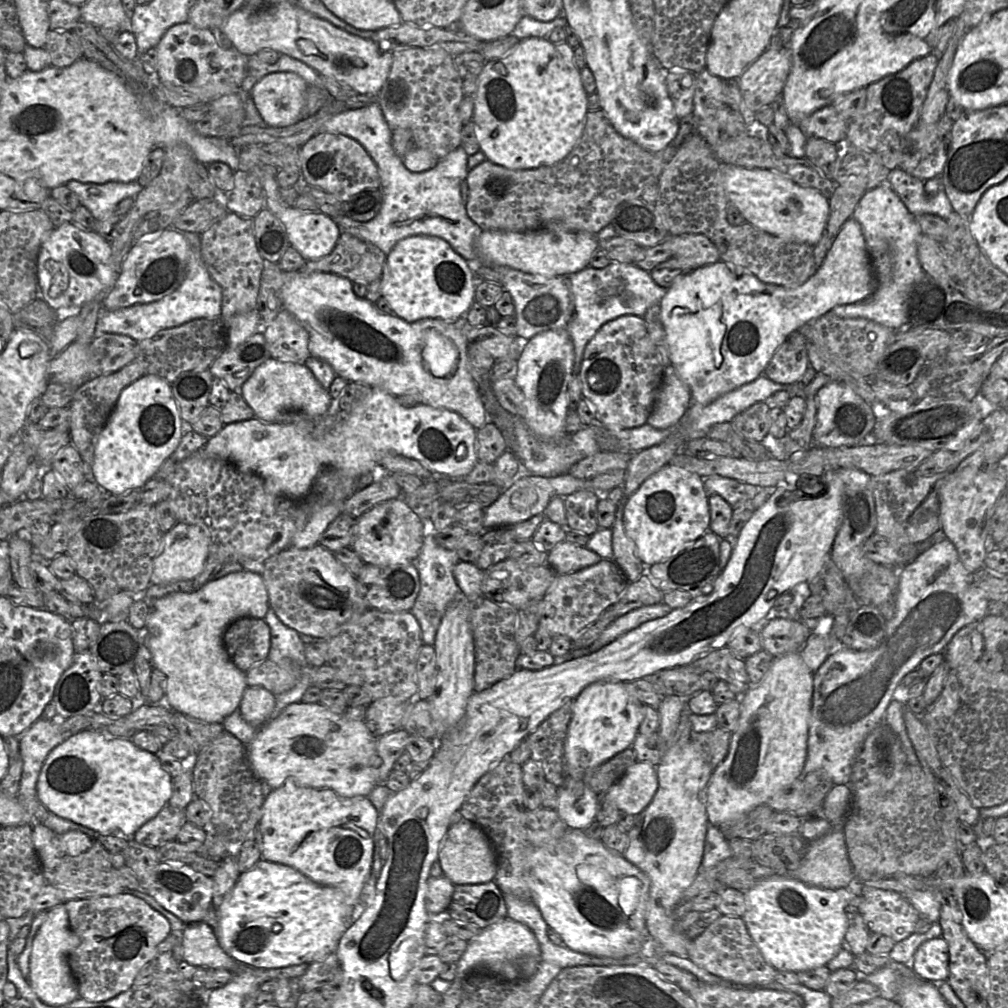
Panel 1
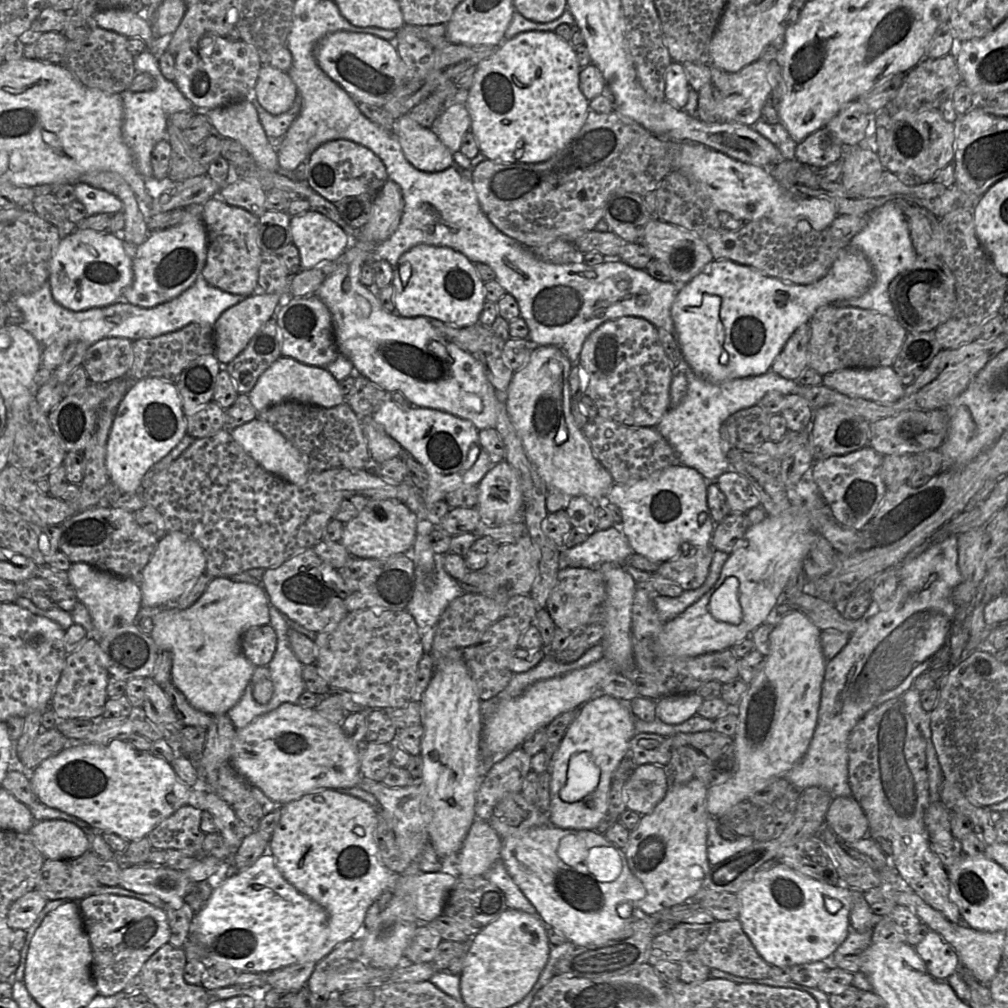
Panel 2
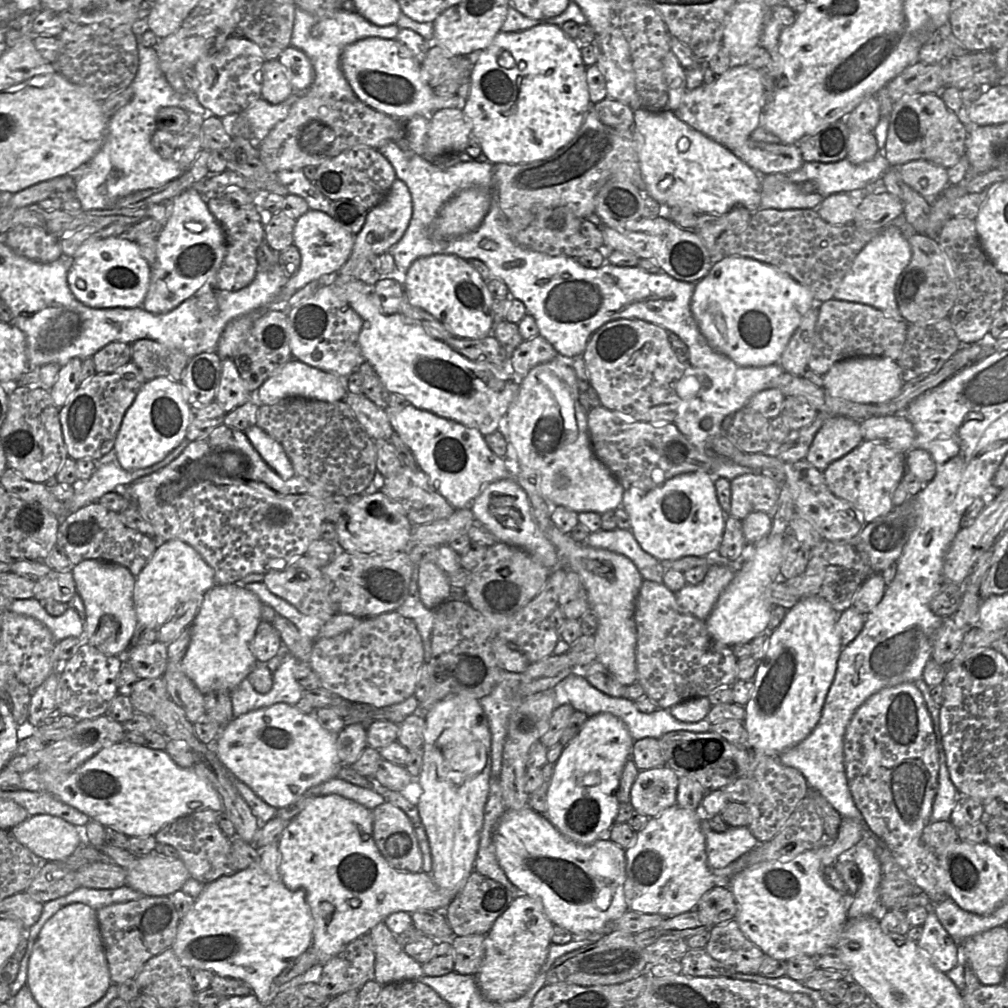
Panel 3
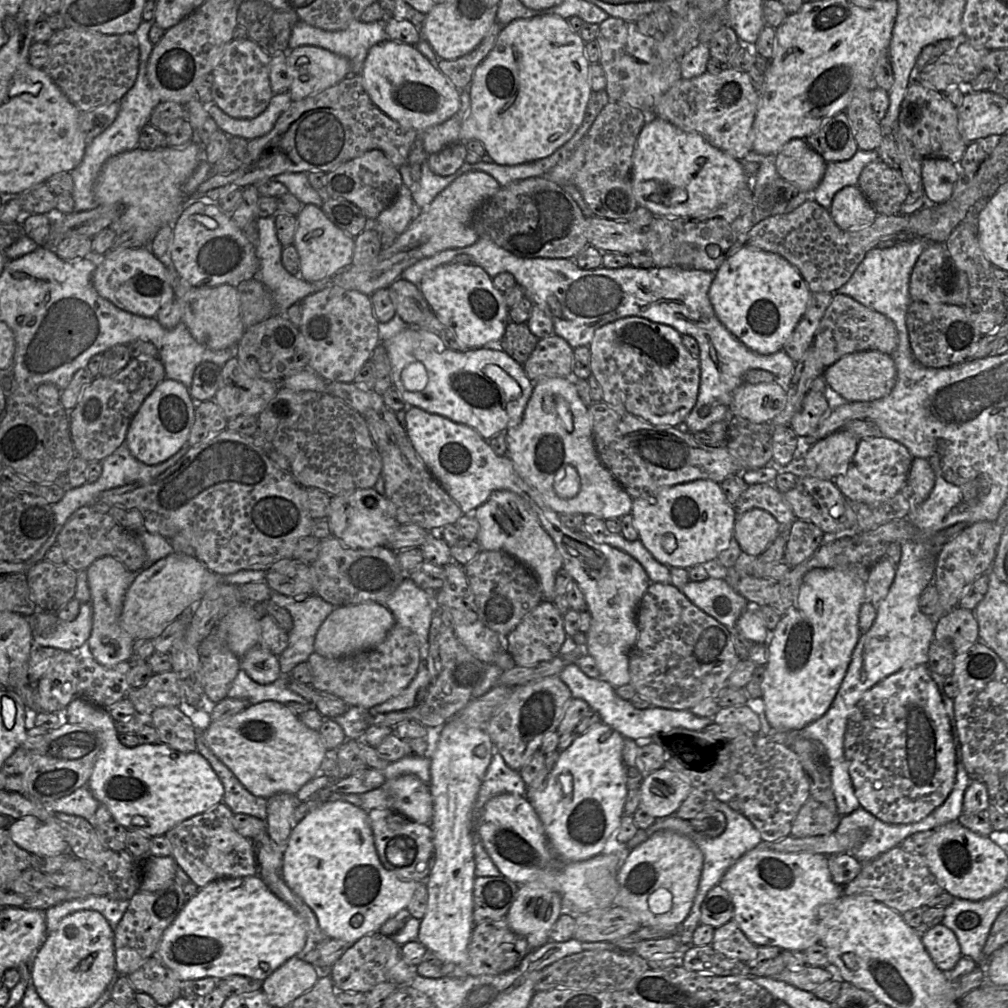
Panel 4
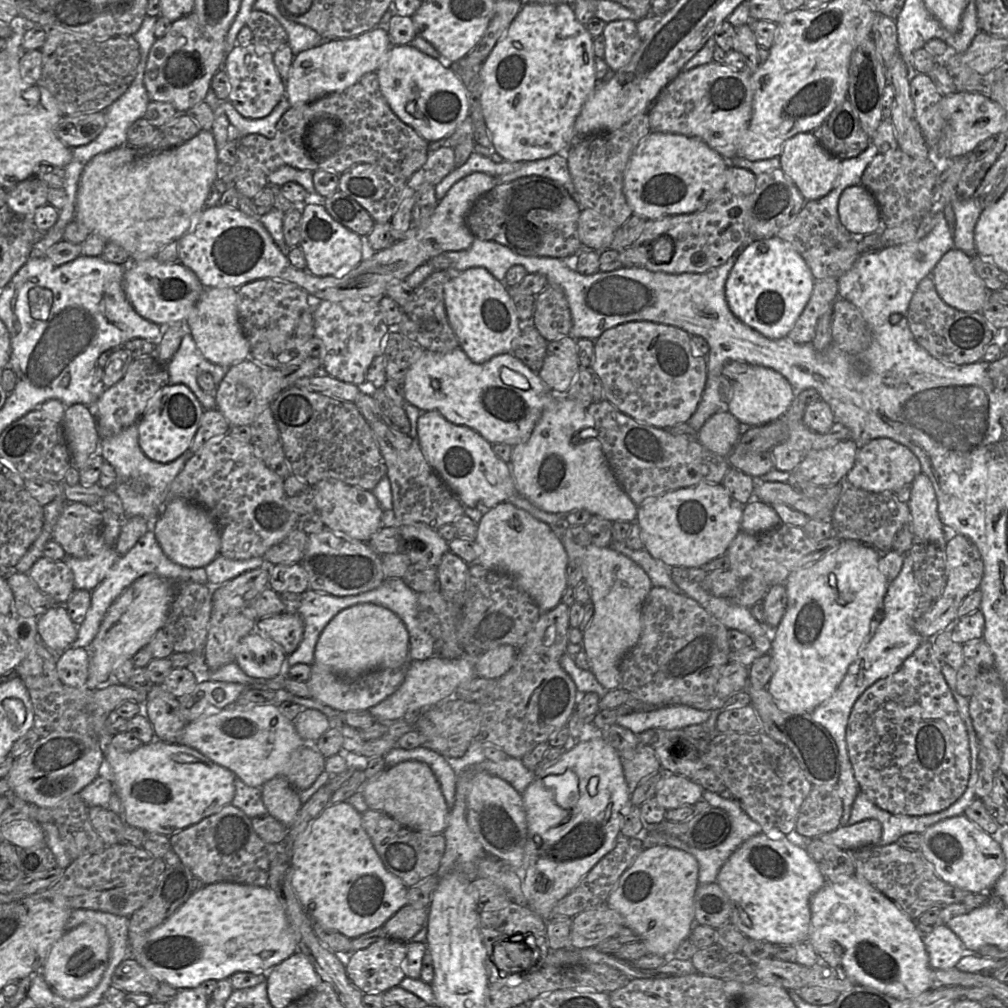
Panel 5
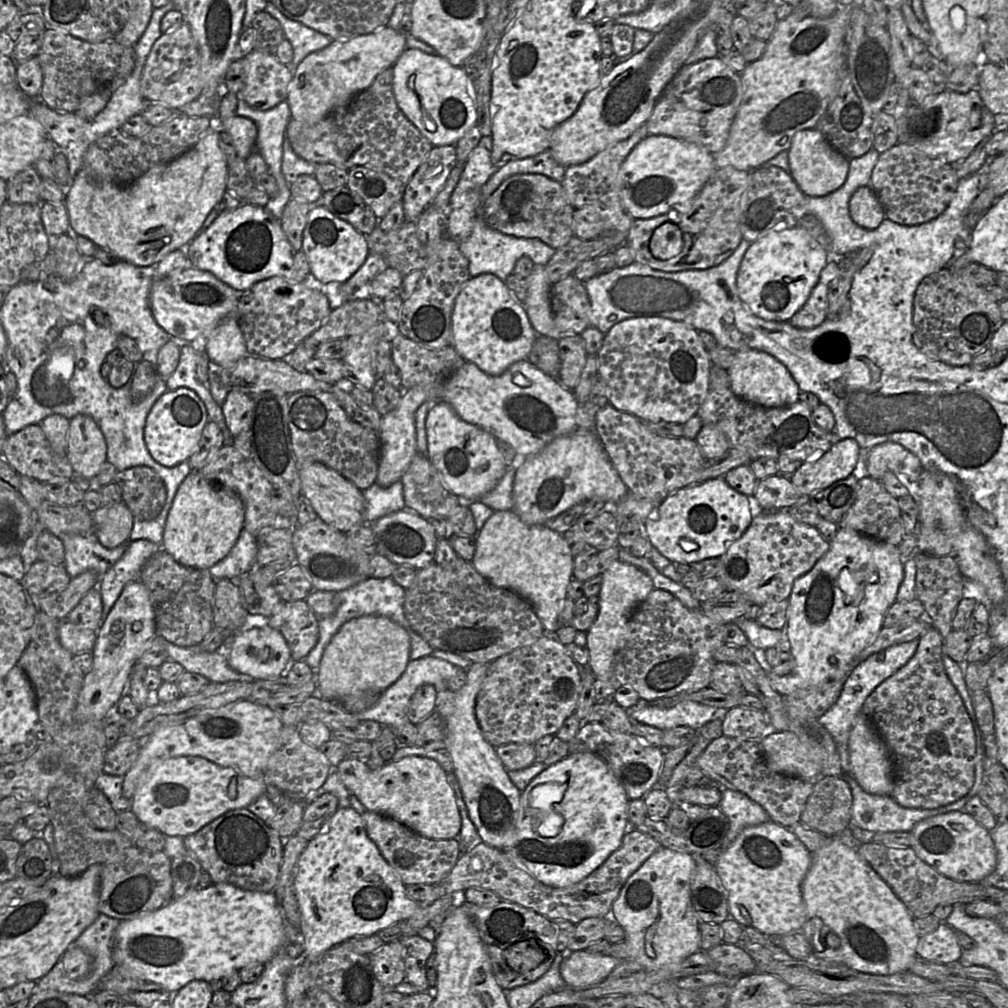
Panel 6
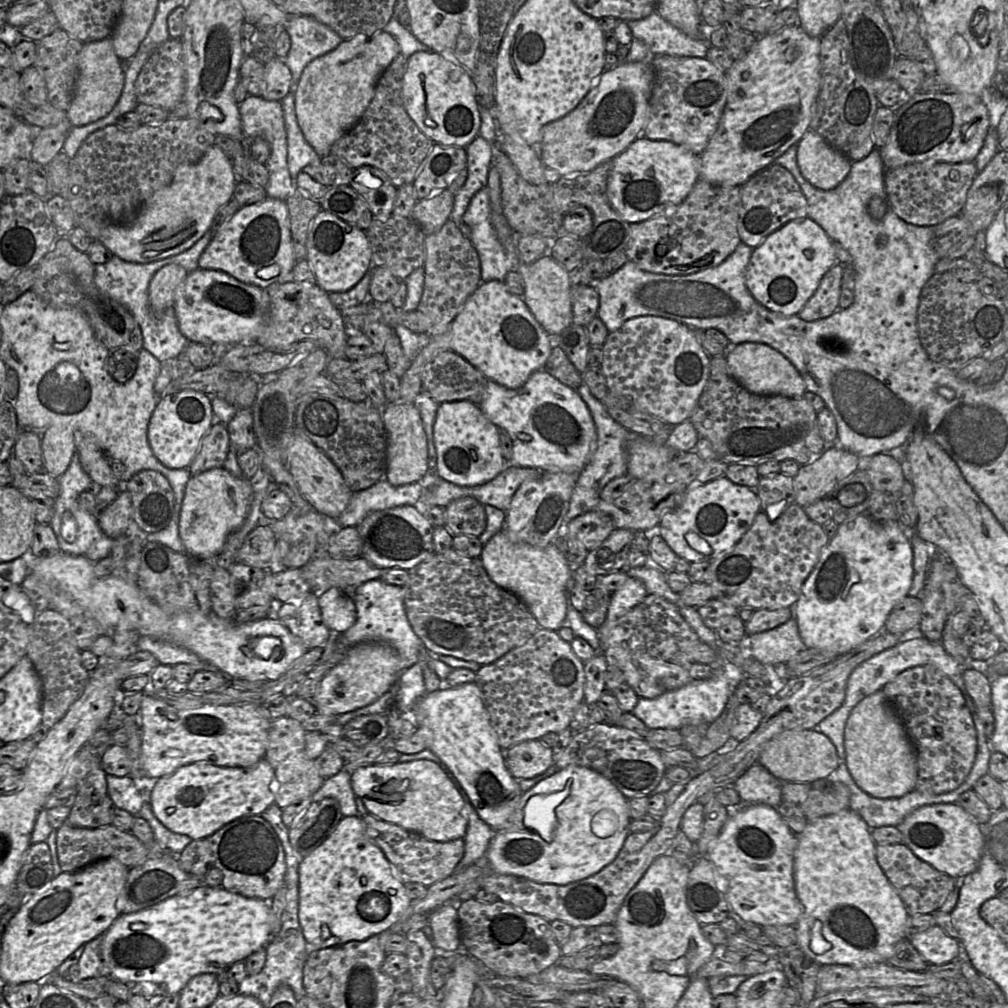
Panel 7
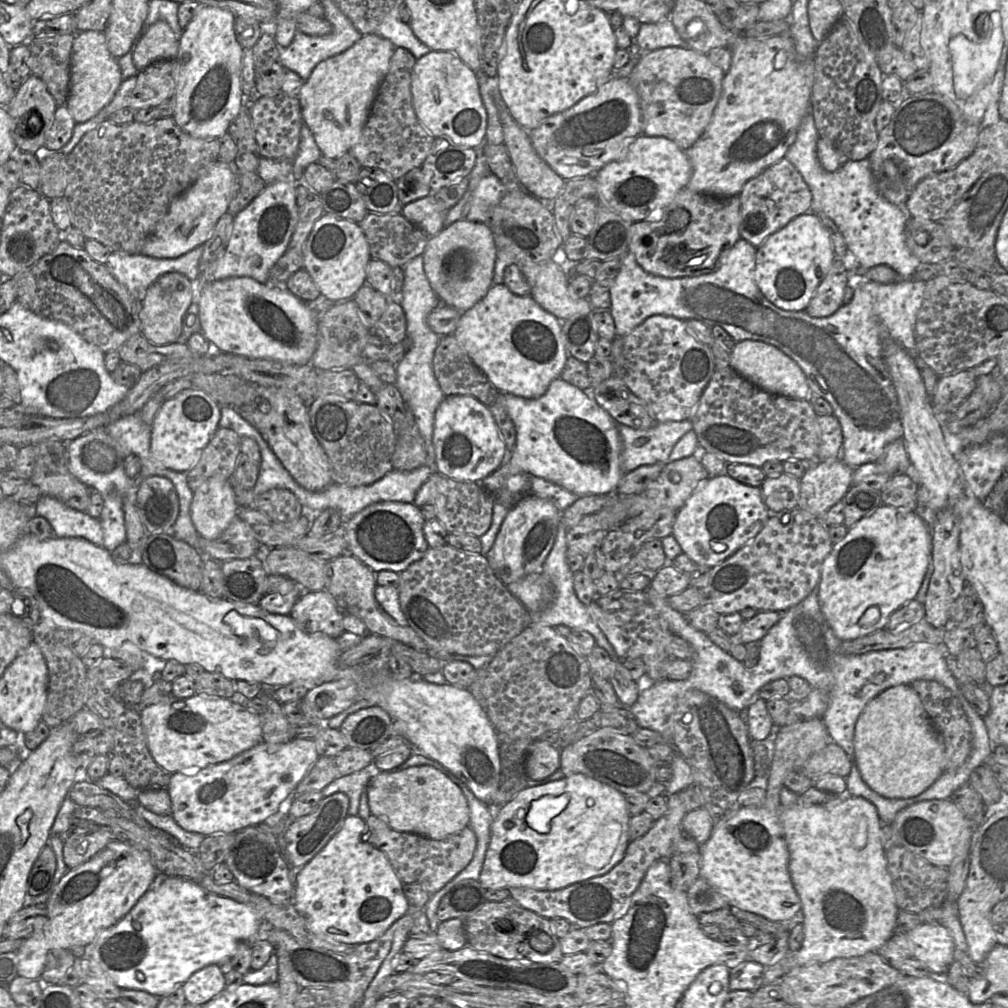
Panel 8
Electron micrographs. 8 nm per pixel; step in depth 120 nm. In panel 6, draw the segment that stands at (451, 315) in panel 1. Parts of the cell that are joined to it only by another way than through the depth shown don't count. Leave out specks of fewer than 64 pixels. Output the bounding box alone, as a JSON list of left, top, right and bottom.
[452,273,537,375]

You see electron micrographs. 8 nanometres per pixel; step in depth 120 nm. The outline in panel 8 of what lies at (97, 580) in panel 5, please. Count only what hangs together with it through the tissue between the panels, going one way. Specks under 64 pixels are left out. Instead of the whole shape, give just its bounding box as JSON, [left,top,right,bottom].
[36,496,103,546]

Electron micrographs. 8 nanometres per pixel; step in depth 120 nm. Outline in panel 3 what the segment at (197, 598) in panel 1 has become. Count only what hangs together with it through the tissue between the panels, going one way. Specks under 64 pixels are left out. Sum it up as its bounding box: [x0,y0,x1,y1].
[180,583,261,694]

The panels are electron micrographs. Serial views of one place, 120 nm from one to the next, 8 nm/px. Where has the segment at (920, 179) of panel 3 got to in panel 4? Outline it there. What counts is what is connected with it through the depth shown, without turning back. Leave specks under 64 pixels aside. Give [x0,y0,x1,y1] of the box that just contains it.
[921,158,958,204]

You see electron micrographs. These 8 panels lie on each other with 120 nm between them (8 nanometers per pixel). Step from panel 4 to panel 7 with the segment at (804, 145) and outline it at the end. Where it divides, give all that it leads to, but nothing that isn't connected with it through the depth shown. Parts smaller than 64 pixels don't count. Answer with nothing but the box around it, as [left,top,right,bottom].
[797,129,851,189]

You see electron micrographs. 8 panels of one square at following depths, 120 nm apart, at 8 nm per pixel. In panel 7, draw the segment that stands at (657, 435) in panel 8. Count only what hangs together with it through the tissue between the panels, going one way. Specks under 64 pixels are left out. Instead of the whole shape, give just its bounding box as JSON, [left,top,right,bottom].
[556,383,643,538]

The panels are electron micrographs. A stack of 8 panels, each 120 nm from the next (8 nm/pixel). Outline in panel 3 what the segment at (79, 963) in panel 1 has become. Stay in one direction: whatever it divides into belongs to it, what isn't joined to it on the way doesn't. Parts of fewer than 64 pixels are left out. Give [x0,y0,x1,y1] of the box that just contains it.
[96,896,180,985]

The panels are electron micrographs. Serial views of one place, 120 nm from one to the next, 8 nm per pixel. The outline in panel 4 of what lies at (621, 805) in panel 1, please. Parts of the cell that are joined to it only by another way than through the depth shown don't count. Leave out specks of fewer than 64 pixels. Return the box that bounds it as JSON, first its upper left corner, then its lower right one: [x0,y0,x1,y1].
[639,766,692,819]

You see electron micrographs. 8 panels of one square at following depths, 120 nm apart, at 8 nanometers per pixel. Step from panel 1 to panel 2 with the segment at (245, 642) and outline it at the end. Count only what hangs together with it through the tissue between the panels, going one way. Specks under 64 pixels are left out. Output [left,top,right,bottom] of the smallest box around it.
[241,624,276,667]

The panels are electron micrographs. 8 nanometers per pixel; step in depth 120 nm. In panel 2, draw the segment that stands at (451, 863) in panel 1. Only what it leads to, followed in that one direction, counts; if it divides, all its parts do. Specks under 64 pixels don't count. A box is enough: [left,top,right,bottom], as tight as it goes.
[456,818,502,876]

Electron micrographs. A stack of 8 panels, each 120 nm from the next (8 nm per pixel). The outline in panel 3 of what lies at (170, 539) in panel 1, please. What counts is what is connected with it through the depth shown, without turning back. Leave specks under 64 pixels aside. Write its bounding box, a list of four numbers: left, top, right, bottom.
[133,540,215,630]

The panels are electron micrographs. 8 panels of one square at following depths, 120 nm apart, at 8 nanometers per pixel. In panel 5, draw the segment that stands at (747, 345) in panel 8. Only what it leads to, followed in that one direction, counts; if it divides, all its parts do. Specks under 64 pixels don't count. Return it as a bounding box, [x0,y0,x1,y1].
[727,365,795,426]

